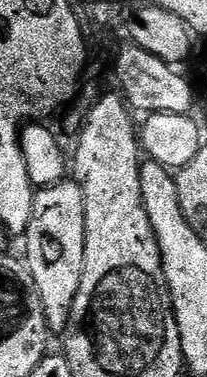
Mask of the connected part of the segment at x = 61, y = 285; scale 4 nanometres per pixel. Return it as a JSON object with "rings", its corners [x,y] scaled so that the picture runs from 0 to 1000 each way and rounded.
{"rings":[[[314,472],[280,488],[188,501],[155,523],[155,576],[126,618],[135,679],[126,698],[164,737],[164,759],[203,790],[237,883],[304,883],[348,841],[377,748],[396,748],[415,578],[406,517],[362,475]]]}

